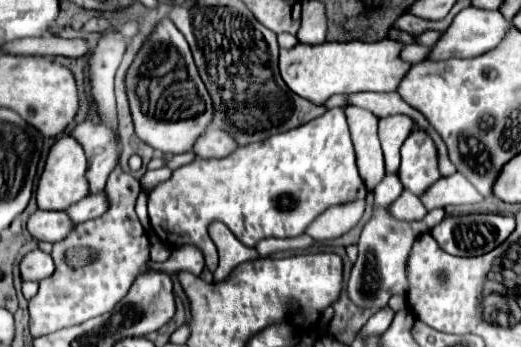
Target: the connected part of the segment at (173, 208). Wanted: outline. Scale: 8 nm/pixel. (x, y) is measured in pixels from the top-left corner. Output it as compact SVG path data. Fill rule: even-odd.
M332 108L332 110L324 112L322 116L310 120L310 122L306 122L306 124L302 124L302 126L290 130L290 132L282 132L282 134L278 134L278 136L270 136L268 140L258 142L258 144L240 146L236 152L232 152L232 156L226 156L226 158L220 158L220 160L216 160L216 158L210 158L210 160L196 158L192 164L186 164L186 166L174 170L174 174L172 174L170 180L160 182L158 186L154 186L154 188L150 190L150 194L148 194L148 214L150 214L150 220L152 220L154 232L158 234L158 238L160 238L164 244L170 244L170 246L194 244L194 246L198 246L198 248L204 252L206 268L208 268L210 272L214 272L219 261L214 242L206 236L206 230L208 230L208 224L210 224L210 222L214 222L214 220L224 222L240 242L244 242L246 246L254 246L258 240L270 238L270 236L274 236L274 238L294 238L294 236L300 236L300 234L304 234L304 230L308 228L308 224L310 224L316 216L320 216L326 208L336 206L336 204L348 204L348 202L354 202L354 200L364 200L366 194L368 194L368 188L366 188L366 184L362 182L362 178L360 178L360 174L358 174L358 168L356 168L356 155L352 145L349 127L346 123L346 116L344 116L344 110L342 110L342 108Z

